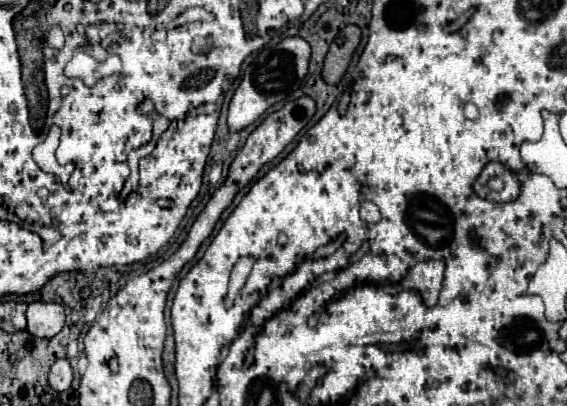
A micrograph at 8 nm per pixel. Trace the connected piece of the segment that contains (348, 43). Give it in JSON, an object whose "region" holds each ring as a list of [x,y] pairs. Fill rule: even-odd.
{"region":[[[350,24],[346,26],[338,38],[330,44],[330,50],[324,58],[324,70],[322,70],[322,78],[326,84],[338,84],[340,78],[344,76],[350,58],[354,54],[354,50],[360,44],[360,28]]]}

